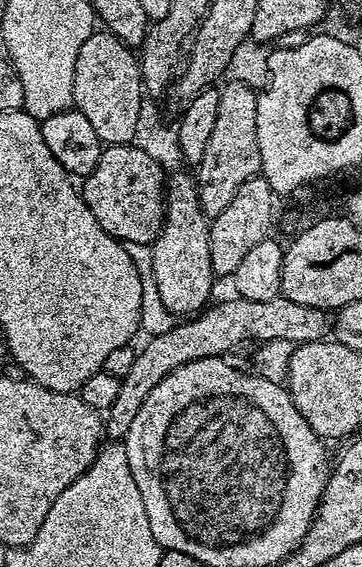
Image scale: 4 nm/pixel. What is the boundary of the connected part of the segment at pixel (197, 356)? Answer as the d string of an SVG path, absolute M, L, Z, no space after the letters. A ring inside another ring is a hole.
M230 296L227 302L216 302L207 305L197 316L179 321L168 332L153 335L149 339L150 343L135 353L131 370L120 380L116 404L112 404L104 414L104 430L111 439L125 439L130 432L132 420L136 420L136 412L140 412L148 392L152 392L152 388L156 388L156 384L160 384L164 376L168 376L184 364L205 358L221 358L229 355L229 350L234 350L245 342L320 342L332 330L332 318L327 311L317 310L308 304L296 304L296 300L288 300L281 296L272 300L244 300Z

